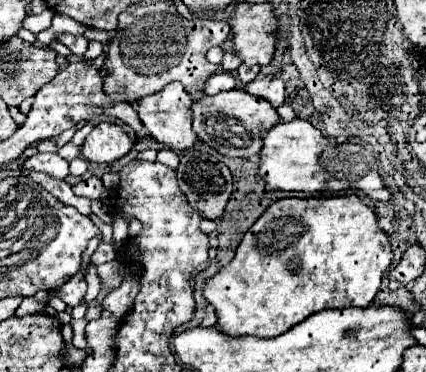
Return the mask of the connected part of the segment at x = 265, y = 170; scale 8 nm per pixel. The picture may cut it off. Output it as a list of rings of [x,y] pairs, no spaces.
[[[293,118],[291,122],[277,122],[273,128],[261,132],[261,152],[259,152],[259,174],[265,180],[265,184],[271,190],[295,190],[295,192],[325,192],[325,194],[337,194],[337,192],[349,192],[349,194],[365,194],[371,200],[389,200],[391,192],[385,188],[379,172],[377,172],[377,160],[373,152],[365,150],[359,144],[337,144],[333,140],[323,138],[323,134],[307,120]]]

